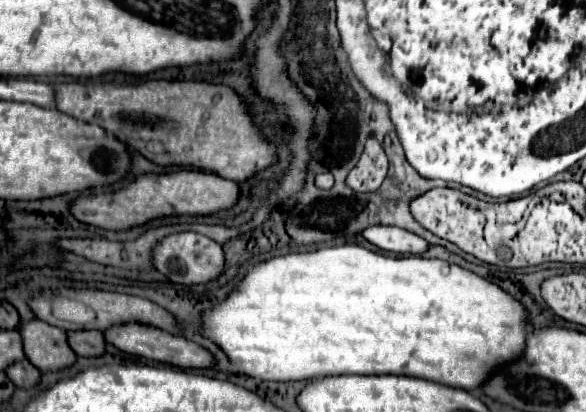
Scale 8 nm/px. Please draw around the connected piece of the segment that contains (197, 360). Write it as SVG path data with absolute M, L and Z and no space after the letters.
M120 323L120 325L112 325L104 331L104 339L106 343L118 347L124 353L132 353L132 355L140 355L152 361L162 361L162 363L170 363L176 367L210 367L212 365L212 355L198 347L192 341L186 341L182 337L176 337L164 329L158 329L154 325L146 325L146 323Z

